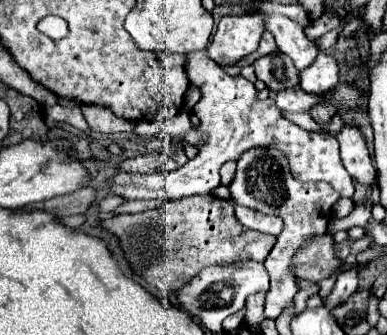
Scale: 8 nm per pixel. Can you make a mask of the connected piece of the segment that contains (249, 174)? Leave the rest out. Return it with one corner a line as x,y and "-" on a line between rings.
249,149
237,161
235,181
229,185
233,201
257,211
275,211
275,215
283,217
285,229
279,235
275,247
265,259
265,267
271,275
271,289
265,297
265,317
277,319
289,305
293,305
293,297
297,293
295,275
293,275
293,257
301,249
303,243
319,237
327,231
331,221
331,207
339,199
339,193
331,189
327,183
301,183
291,177
287,159
283,153
275,149

